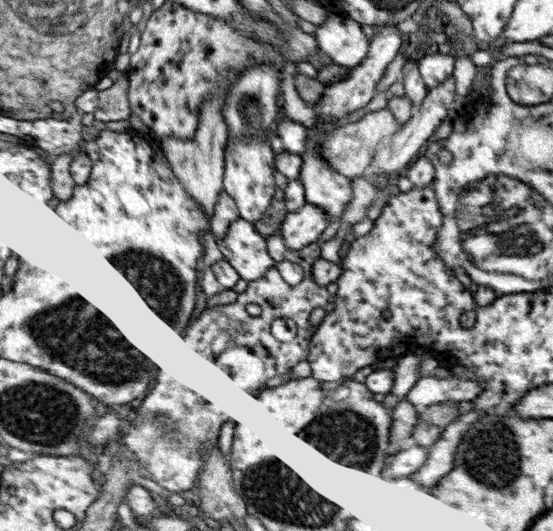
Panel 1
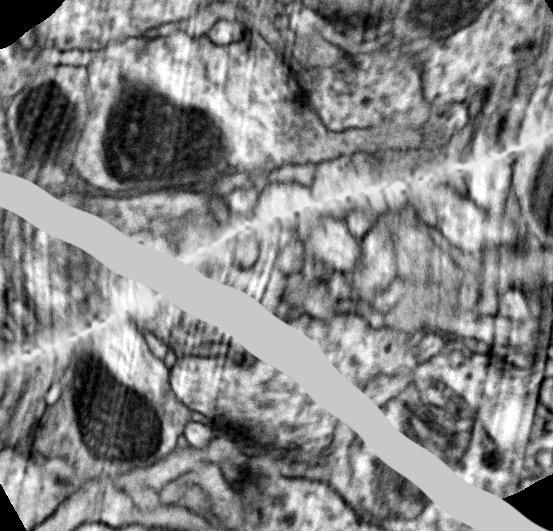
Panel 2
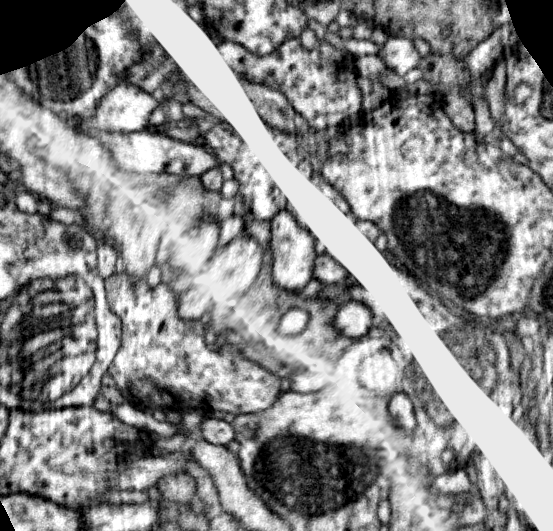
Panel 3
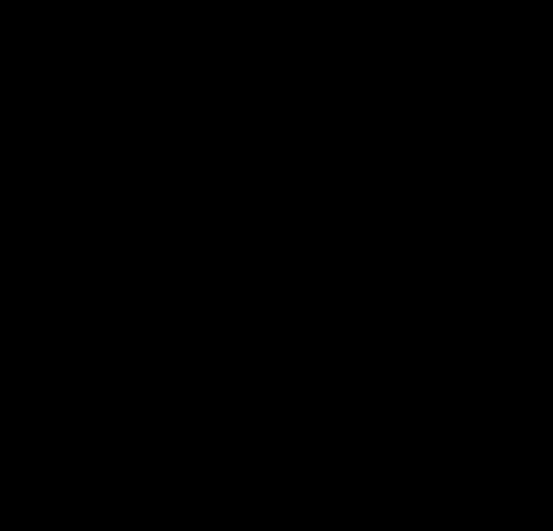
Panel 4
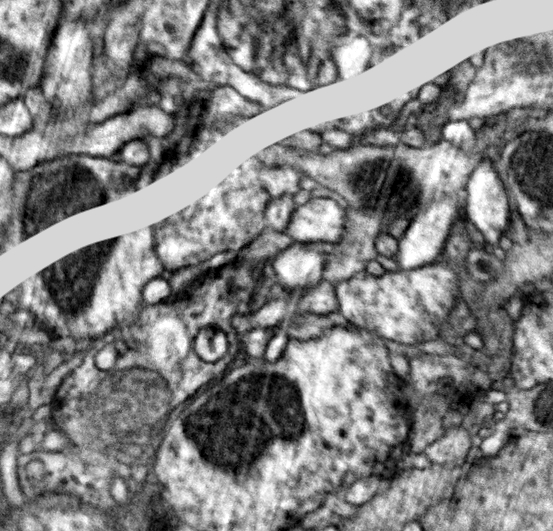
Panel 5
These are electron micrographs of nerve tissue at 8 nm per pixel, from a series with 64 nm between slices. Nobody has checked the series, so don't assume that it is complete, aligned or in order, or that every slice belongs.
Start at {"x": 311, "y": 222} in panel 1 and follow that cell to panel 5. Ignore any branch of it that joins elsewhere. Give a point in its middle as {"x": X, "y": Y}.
{"x": 299, "y": 267}

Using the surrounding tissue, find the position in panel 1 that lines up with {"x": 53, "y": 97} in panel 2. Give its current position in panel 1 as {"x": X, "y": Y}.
{"x": 14, "y": 398}

